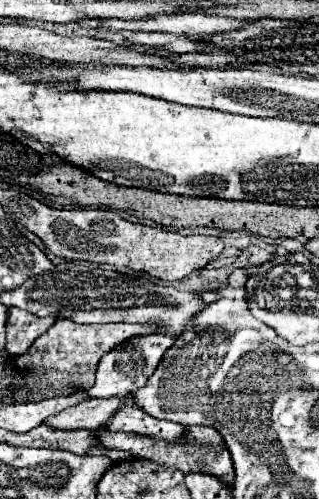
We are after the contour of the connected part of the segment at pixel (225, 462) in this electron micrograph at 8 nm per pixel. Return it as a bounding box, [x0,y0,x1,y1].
[98,427,234,483]

